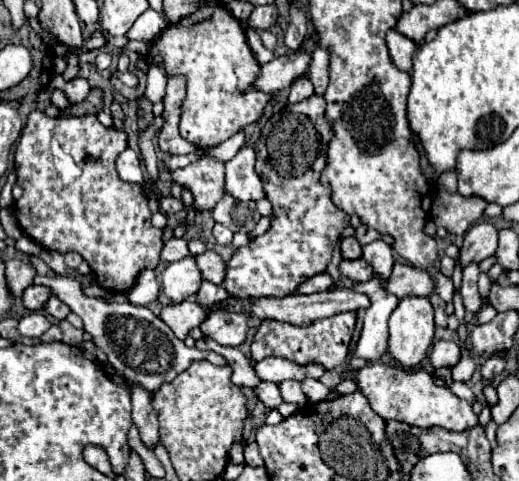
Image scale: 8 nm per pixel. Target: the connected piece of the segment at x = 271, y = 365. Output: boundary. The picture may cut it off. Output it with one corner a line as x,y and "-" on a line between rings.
268,356
260,362
256,362
256,376
274,384
280,384
284,380
304,380
314,378
318,380
326,368
322,364
292,364
292,360
280,360
278,356

